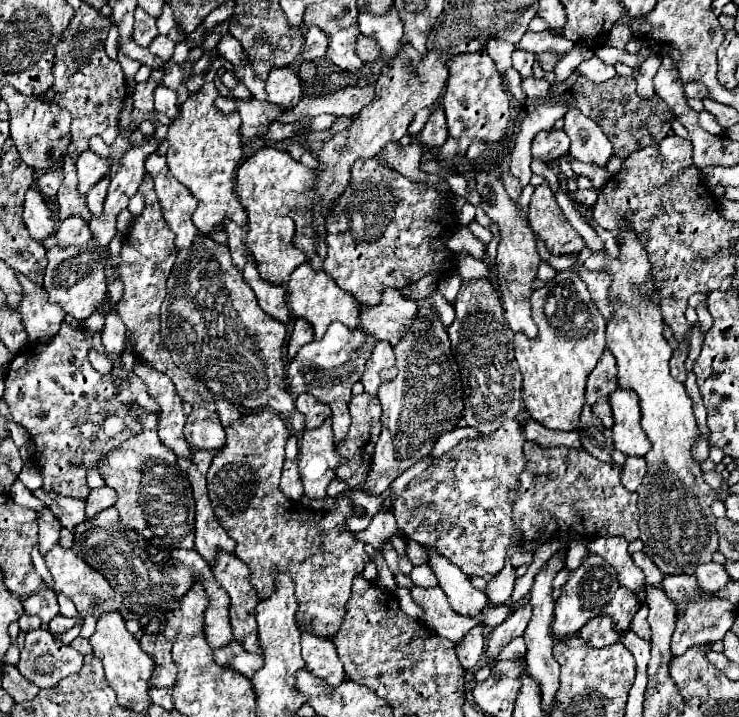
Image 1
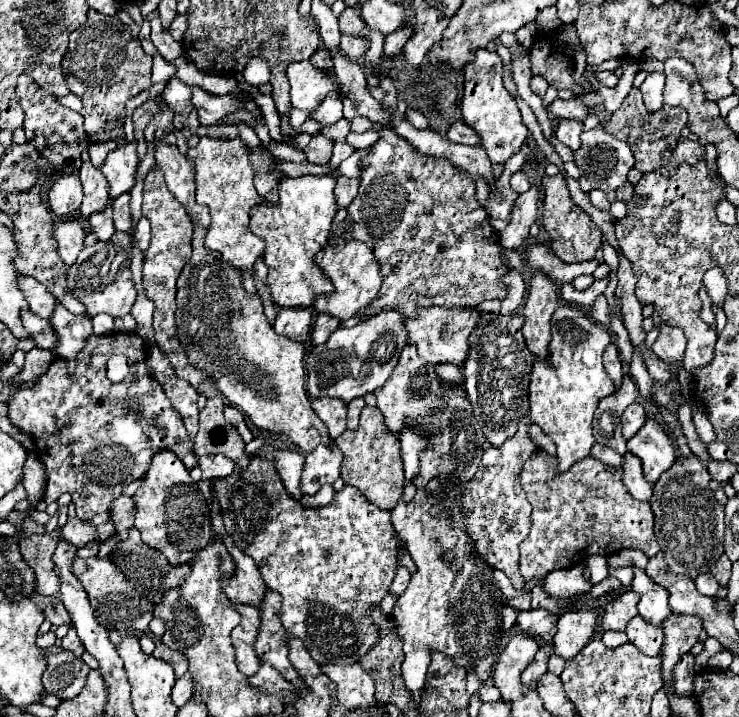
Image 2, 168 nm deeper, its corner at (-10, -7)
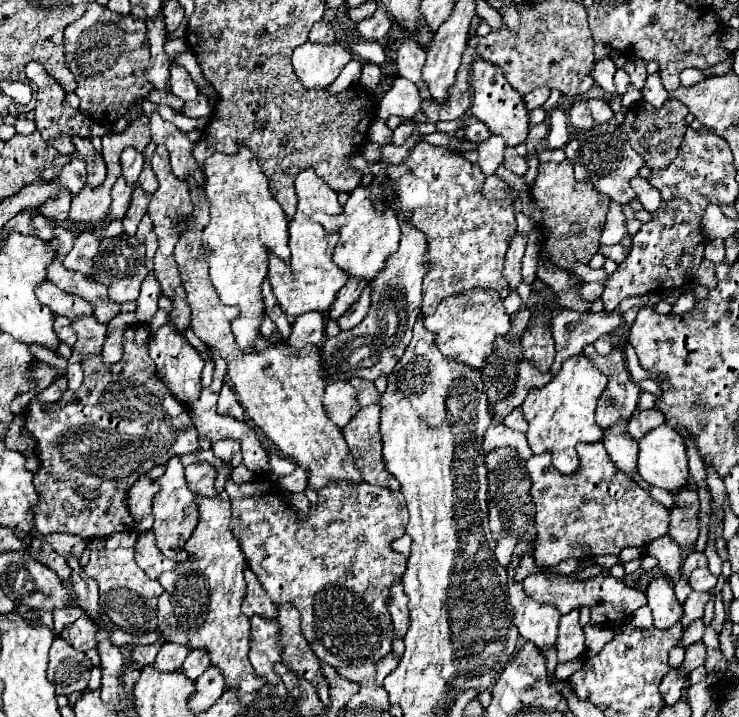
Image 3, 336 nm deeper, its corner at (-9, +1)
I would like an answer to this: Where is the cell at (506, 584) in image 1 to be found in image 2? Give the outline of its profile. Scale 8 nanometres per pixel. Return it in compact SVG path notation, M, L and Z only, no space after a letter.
M545 451L523 464L521 486L533 506L533 526L521 542L519 570L525 580L547 576L553 570L583 564L591 554L613 554L621 548L639 548L647 556L659 552L653 532L653 512L649 502L635 500L621 482L621 468L607 466L591 456L579 460L567 472L556 472L556 456Z

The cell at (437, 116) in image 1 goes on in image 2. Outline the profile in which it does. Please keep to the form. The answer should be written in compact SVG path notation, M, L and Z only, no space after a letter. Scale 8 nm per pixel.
M463 120L455 122L449 132L447 132L447 140L449 142L455 142L455 144L469 144L469 146L477 146L479 144L479 134L469 128Z

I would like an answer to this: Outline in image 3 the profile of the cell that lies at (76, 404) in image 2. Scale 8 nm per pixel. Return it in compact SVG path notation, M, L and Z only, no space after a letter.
M134 324L130 326L126 332L124 332L124 356L120 362L116 364L104 364L102 362L102 356L100 354L88 354L84 356L82 360L82 370L84 370L84 382L82 386L78 388L78 392L72 392L72 390L66 390L62 394L62 398L54 404L44 404L40 402L38 398L34 398L26 412L24 412L24 420L26 420L26 428L28 432L36 438L38 442L38 460L40 460L40 468L34 476L34 486L36 486L36 492L42 496L42 502L38 506L38 514L34 518L34 526L40 534L52 534L52 532L68 532L68 534L76 534L76 536L82 536L86 540L92 540L92 538L104 538L104 536L110 536L114 532L126 532L126 530L132 530L134 522L132 522L132 516L126 508L126 488L130 488L130 484L134 480L138 480L144 472L148 472L152 466L158 466L158 464L166 464L166 460L170 460L170 456L182 456L182 454L190 454L190 452L198 452L200 450L200 444L198 444L198 432L190 420L190 412L188 408L174 400L174 396L170 394L170 390L166 388L166 384L156 376L156 368L154 368L154 362L150 360L148 356L148 338L150 338L150 328L146 324Z

